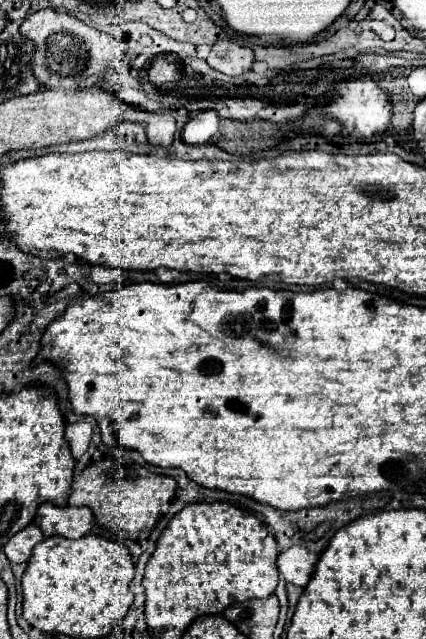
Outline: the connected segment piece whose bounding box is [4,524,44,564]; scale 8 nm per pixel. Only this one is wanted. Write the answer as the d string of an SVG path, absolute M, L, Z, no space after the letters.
M30 524L26 526L24 530L20 530L16 536L12 536L8 540L8 544L4 546L4 554L8 556L8 560L12 564L22 564L22 562L28 562L34 546L38 542L44 540L44 534L42 530L36 526L36 524Z

